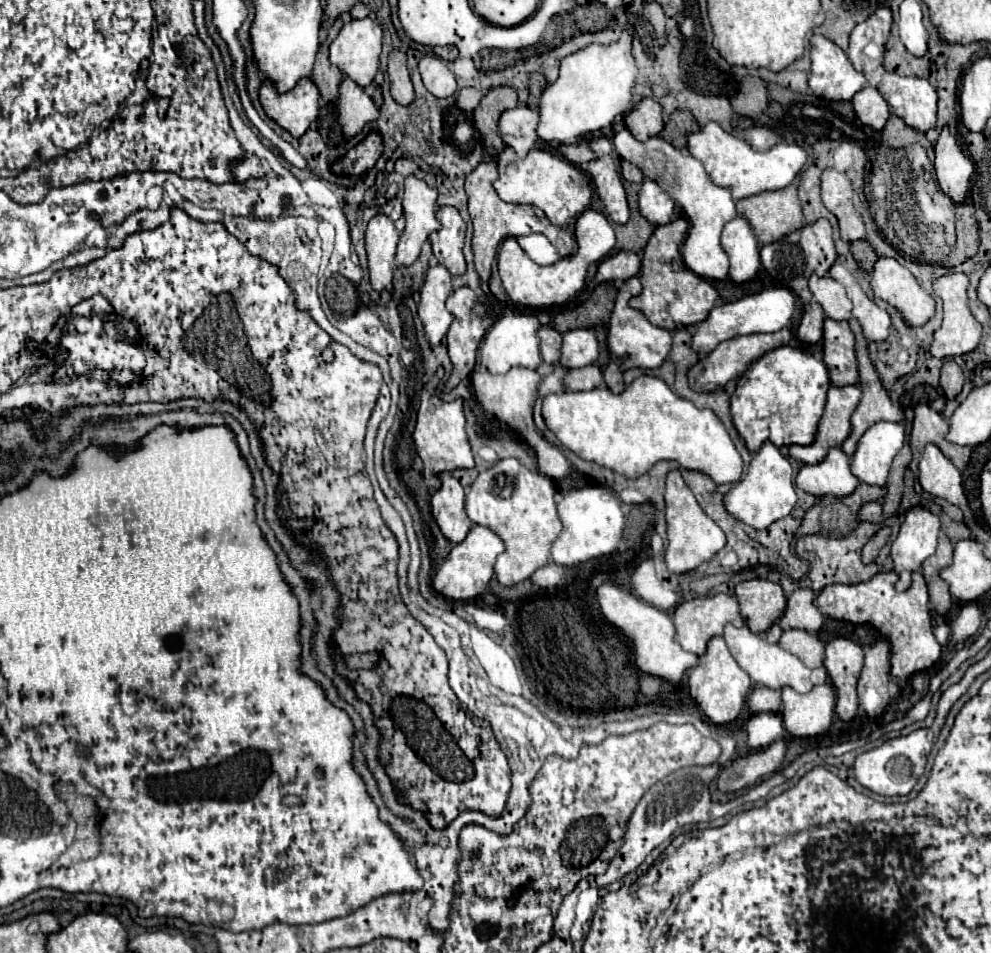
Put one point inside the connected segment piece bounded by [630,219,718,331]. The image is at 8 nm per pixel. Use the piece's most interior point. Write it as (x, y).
(671, 299)

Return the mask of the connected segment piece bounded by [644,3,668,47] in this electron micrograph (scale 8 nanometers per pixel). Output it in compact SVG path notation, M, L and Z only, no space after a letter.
M646 3L644 17L652 23L652 27L656 31L658 45L664 47L668 43L668 39L666 39L666 29L664 29L664 11L662 11L662 7L658 3Z

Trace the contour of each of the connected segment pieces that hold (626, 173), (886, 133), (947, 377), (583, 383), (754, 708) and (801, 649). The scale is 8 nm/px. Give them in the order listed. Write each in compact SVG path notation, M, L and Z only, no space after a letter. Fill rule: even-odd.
M622 161L622 177L624 177L626 181L636 181L636 183L642 183L642 181L644 181L642 171L640 171L636 165L628 163L628 161Z
M890 115L888 123L880 131L880 137L888 147L906 147L914 143L914 129L910 129L900 117Z
M946 359L944 367L942 367L942 377L940 377L940 387L944 389L946 399L954 401L956 395L962 391L962 385L964 385L962 369L952 359Z
M596 365L580 367L580 369L570 369L564 377L564 385L572 391L590 391L596 389L602 381L602 373Z
M756 685L754 693L748 697L748 707L752 713L778 713L782 705L780 691L766 689L764 685Z
M788 629L782 633L778 645L784 651L802 659L802 663L810 669L818 669L824 663L824 643L812 633L800 629Z

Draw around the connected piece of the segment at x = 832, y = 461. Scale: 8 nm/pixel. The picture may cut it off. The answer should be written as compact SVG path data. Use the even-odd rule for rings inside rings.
M834 447L822 463L802 465L796 475L796 485L816 497L846 497L860 485L850 471L850 461L852 459L840 447Z

